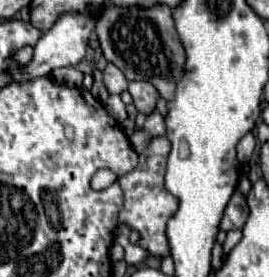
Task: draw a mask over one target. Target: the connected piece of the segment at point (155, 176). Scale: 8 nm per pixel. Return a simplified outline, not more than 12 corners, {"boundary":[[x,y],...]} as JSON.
{"boundary":[[154,136],[118,180],[120,222],[154,256],[170,252],[178,198],[164,188],[170,140]]}

